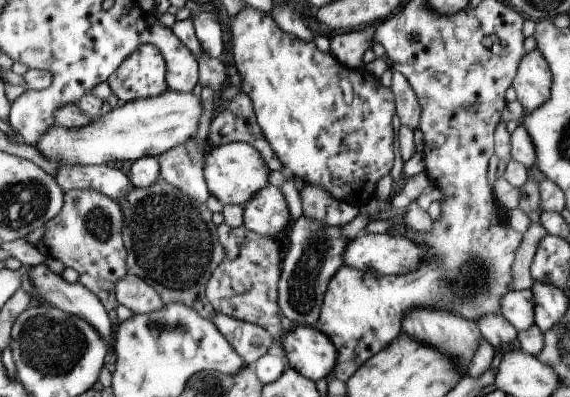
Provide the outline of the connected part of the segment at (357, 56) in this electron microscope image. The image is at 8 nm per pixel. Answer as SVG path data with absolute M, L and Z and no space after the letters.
M379 24L369 25L361 31L337 34L330 38L330 53L345 67L361 69L364 67L363 53L375 44L373 35Z

